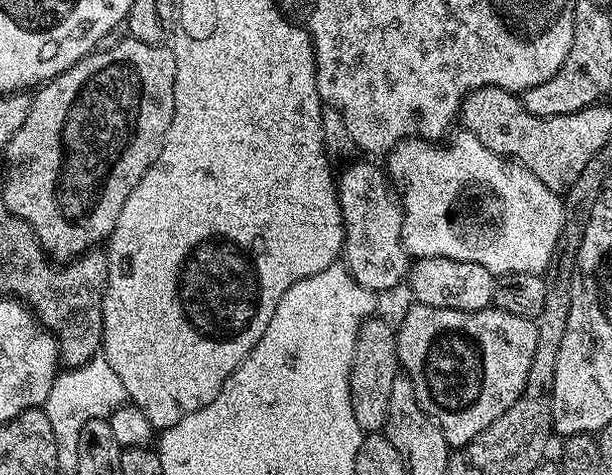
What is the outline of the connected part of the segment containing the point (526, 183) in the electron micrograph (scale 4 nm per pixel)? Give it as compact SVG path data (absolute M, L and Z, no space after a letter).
M458 133L450 145L438 147L428 141L410 139L401 141L387 154L387 176L401 199L401 242L410 258L446 257L463 263L479 263L495 275L544 274L563 231L562 198L548 190L524 165L483 147L473 133Z

